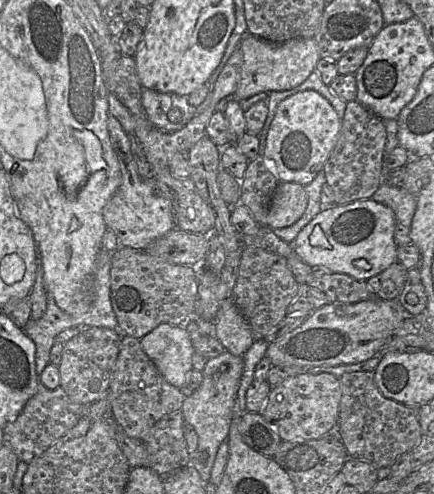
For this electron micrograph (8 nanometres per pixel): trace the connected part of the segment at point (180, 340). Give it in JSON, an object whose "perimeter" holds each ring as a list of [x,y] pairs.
{"perimeter":[[[161,323],[140,338],[141,347],[162,376],[173,386],[187,386],[187,373],[193,369],[195,352],[183,326]]]}

